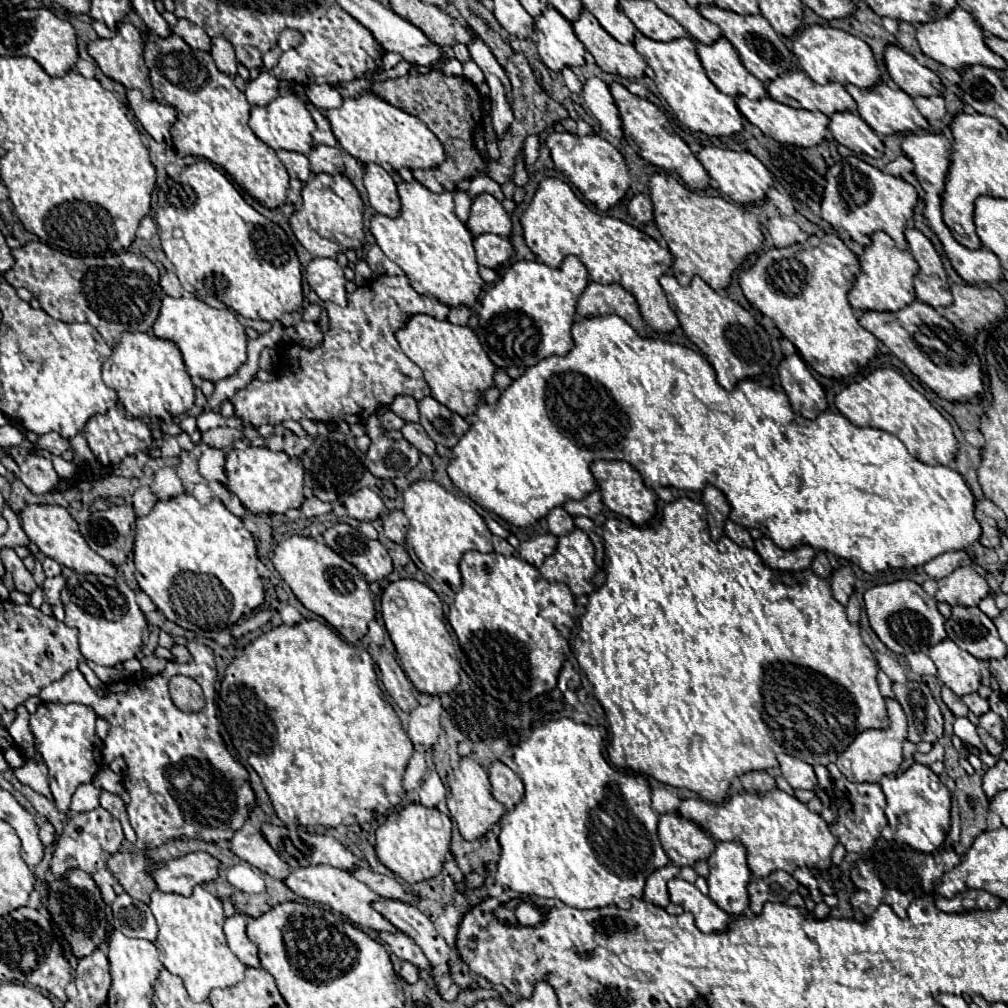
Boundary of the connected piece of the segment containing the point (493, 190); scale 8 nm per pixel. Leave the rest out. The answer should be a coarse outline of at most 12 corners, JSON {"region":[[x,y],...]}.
{"region":[[485,171],[470,179],[468,194],[475,200],[489,193],[505,199],[500,185]]}

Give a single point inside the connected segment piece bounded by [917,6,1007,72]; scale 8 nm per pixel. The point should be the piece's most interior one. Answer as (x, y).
(957, 41)

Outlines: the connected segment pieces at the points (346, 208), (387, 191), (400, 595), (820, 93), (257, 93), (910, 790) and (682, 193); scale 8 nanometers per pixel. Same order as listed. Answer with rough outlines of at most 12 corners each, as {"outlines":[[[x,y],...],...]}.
{"outlines":[[[317,174],[291,216],[313,258],[365,244],[363,200],[343,174]],[[367,164],[369,202],[389,218],[401,214],[397,184],[381,166]],[[417,580],[383,590],[401,668],[423,694],[460,682],[443,602]],[[805,72],[769,82],[773,100],[791,108],[857,112],[845,86]],[[261,72],[249,82],[245,96],[265,106],[279,96],[279,80]],[[923,764],[881,778],[885,816],[917,852],[939,848],[951,792]],[[653,174],[655,224],[687,286],[725,290],[763,244],[741,204]]]}

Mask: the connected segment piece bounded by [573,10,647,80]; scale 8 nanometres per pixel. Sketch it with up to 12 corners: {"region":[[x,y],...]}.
{"region":[[583,10],[575,36],[597,66],[623,78],[641,78],[647,62],[633,44],[617,44]]}

